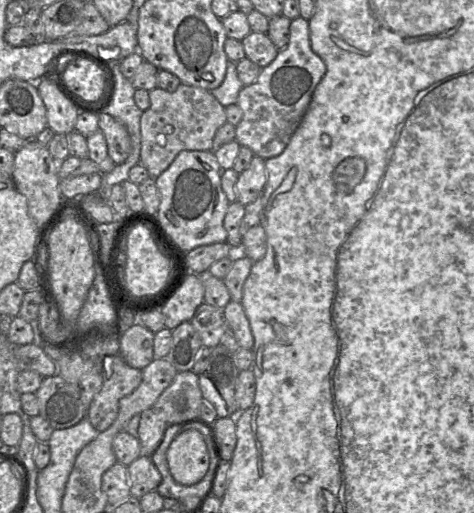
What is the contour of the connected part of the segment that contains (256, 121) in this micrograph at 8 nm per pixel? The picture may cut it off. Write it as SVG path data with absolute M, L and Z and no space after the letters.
M298 16L291 20L290 36L287 46L279 50L276 58L260 70L257 80L242 87L238 94L237 105L242 110L242 119L235 126L235 141L248 147L254 155L268 159L280 155L290 141L291 136L302 120L313 93L326 73L323 59L311 47L309 21Z

